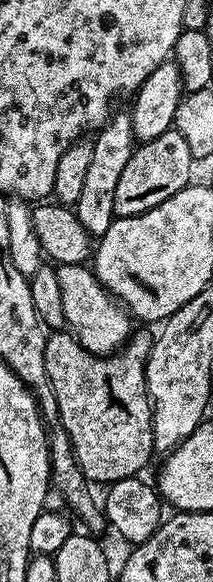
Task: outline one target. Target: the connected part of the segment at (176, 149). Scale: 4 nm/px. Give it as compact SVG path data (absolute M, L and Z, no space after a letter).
M175 129L168 130L160 137L140 143L133 150L130 161L122 177L118 177L118 186L114 192L114 213L117 217L134 217L162 205L174 193L192 183L190 165L192 161L190 148L181 133Z

